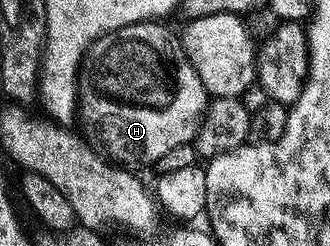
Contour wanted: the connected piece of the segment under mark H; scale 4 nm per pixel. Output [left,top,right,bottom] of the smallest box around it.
[75,21,210,168]

